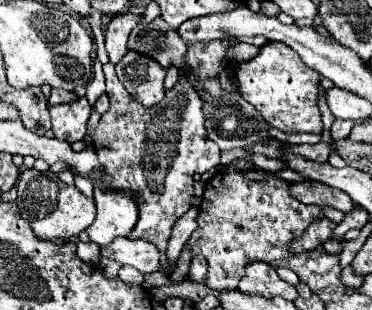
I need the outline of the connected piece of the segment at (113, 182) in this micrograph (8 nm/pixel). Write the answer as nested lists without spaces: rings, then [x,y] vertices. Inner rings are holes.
[[[214,40],[208,44],[188,44],[186,66],[194,78],[180,78],[178,84],[166,92],[164,100],[156,106],[140,106],[116,78],[114,64],[104,64],[106,94],[110,96],[110,110],[102,114],[92,134],[92,146],[104,170],[102,186],[100,174],[94,170],[90,178],[98,188],[120,190],[132,194],[138,206],[138,222],[126,238],[142,238],[154,242],[162,254],[160,270],[166,268],[166,246],[174,222],[186,214],[194,198],[194,174],[204,174],[220,164],[220,148],[208,138],[204,128],[202,100],[196,92],[198,80],[214,78],[226,64],[226,50],[234,40]],[[106,184],[106,186],[104,186]]]

